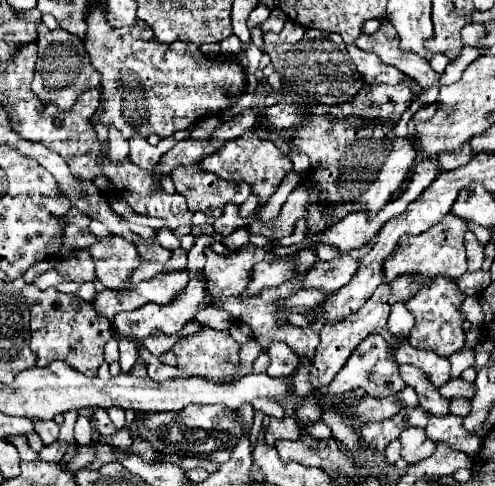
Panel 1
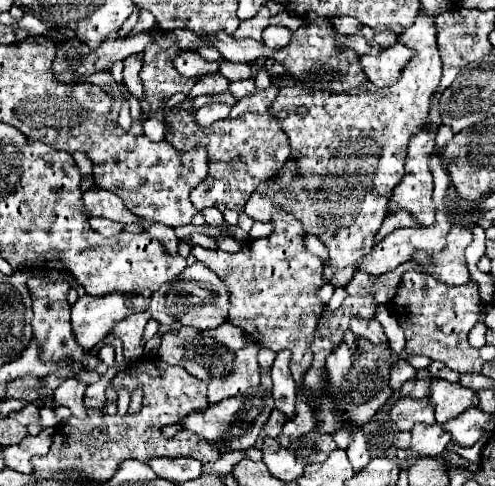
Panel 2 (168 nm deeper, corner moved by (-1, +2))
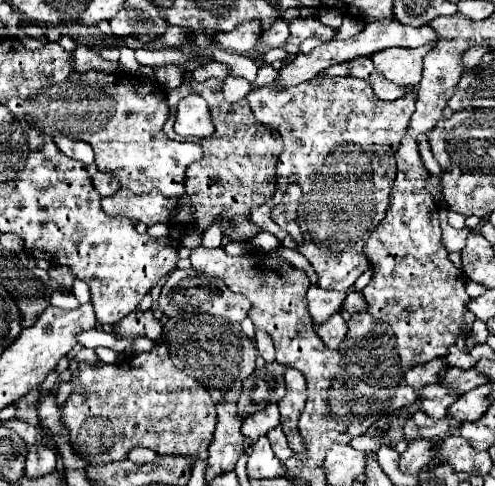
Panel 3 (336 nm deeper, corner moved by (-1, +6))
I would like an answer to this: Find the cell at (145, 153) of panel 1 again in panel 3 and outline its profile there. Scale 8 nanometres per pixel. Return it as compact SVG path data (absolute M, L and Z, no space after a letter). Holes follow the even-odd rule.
M239 77L225 79L225 99L229 103L237 103L239 99L243 99L249 89L251 89L251 83L247 79L239 79Z

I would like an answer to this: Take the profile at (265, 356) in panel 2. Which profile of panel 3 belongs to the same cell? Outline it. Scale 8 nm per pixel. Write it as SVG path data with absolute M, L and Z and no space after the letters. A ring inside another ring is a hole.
M257 331L255 335L255 347L259 351L259 355L269 363L269 361L275 361L275 349L273 349L273 343L271 343L271 337L263 331Z

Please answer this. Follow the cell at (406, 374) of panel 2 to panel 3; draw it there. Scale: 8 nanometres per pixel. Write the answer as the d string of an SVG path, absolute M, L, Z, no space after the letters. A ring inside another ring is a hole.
M437 357L437 359L429 361L429 363L425 363L425 365L415 365L413 369L409 369L409 371L405 373L403 379L405 379L405 383L407 383L409 387L421 389L421 387L427 385L427 383L435 383L435 381L437 381L437 375L439 375L439 371L441 371L443 367L447 367L445 361Z

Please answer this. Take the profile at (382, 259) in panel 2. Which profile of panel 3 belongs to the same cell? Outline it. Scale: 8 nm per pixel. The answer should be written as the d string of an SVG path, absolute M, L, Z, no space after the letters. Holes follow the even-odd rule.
M441 209L439 211L439 221L441 221L441 229L443 229L443 245L447 251L461 251L465 247L465 239L467 235L471 233L471 229L453 229L449 223L447 223L447 211Z

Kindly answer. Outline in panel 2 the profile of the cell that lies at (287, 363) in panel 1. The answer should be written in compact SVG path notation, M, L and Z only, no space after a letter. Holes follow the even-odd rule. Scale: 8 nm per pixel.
M279 351L277 359L271 367L271 377L273 377L273 397L275 397L275 407L287 415L287 419L295 417L295 403L297 403L297 387L289 371L289 351Z

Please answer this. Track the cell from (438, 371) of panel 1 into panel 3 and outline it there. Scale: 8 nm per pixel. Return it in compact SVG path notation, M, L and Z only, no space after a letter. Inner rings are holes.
M349 291L347 293L347 299L345 299L345 309L353 315L353 313L361 313L365 311L365 299L359 295L359 293L353 293Z

